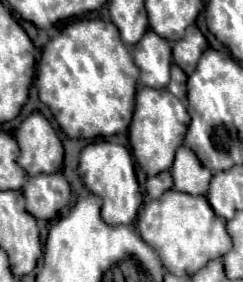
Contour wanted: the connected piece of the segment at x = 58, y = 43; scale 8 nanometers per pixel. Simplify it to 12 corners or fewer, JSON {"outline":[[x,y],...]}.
{"outline":[[112,21],[52,37],[34,85],[72,139],[128,129],[138,71]]}

